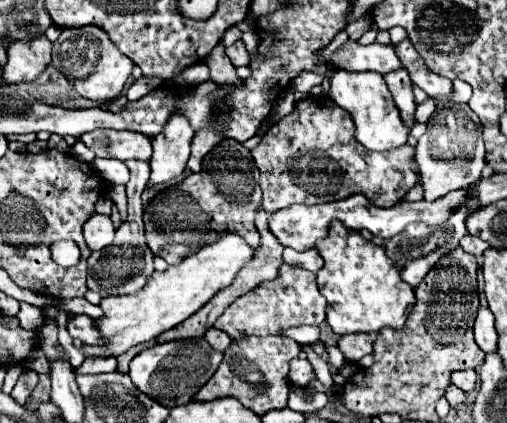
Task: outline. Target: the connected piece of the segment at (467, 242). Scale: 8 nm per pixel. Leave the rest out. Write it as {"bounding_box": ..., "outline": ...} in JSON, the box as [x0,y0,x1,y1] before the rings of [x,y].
{"bounding_box":[460,236,490,256],"outline":[[[464,236],[464,238],[460,240],[460,246],[462,246],[462,250],[466,250],[468,254],[482,256],[482,252],[484,252],[490,244],[484,242],[482,238],[476,238],[476,236]]]}

